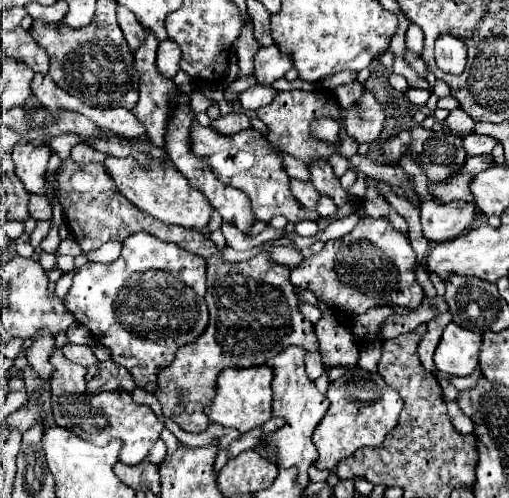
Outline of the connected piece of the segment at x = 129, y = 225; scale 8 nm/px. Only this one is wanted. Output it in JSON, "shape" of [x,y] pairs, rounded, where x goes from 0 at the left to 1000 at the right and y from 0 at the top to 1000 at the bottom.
{"shape":[[[145,323],[122,327],[122,343],[114,347],[114,380],[118,380],[118,408],[130,420],[130,456],[149,480],[149,488],[165,504],[185,504],[208,484],[244,484],[251,472],[287,464],[318,484],[346,488],[358,500],[393,512],[401,520],[413,520],[424,508],[420,488],[397,472],[393,464],[361,460],[350,452],[326,452],[287,428],[279,428],[267,412],[259,412],[244,392],[232,388],[232,376],[224,371],[220,355],[212,351],[204,327],[173,327],[173,331],[149,331]]]}

